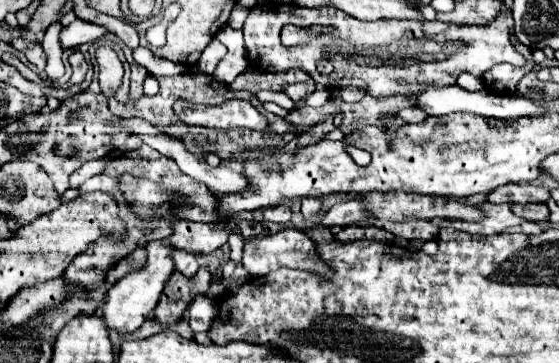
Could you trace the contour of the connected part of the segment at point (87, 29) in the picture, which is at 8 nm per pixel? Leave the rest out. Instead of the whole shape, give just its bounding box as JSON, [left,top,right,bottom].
[59,20,107,50]

